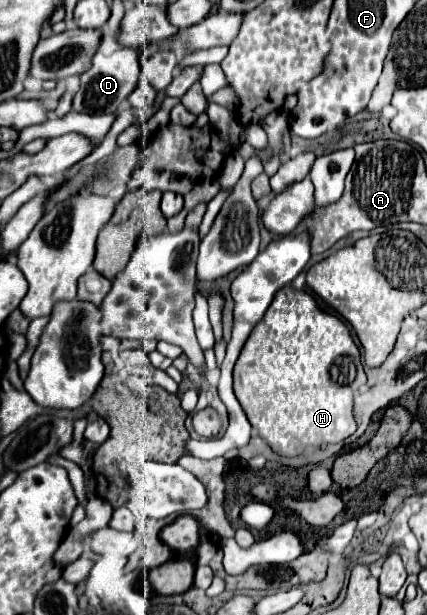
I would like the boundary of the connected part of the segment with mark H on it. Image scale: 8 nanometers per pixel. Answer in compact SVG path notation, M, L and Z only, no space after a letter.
M284 286L276 292L274 302L262 322L256 324L256 330L252 330L252 338L244 344L234 366L234 394L242 410L260 438L280 456L296 456L308 444L320 446L348 440L356 432L352 396L364 382L366 374L360 364L360 352L346 324L338 316L320 310L312 294L294 290L292 286Z

